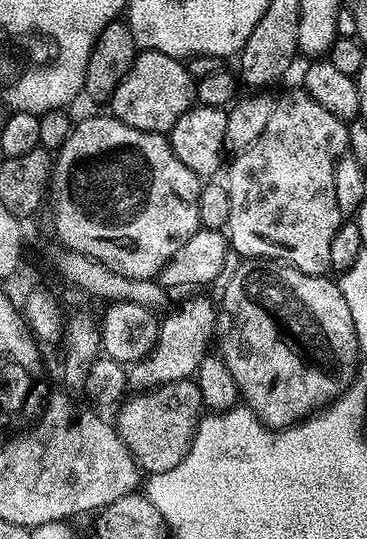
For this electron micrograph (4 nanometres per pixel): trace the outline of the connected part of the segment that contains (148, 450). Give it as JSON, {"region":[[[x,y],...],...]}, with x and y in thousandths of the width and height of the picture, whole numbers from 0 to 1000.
{"region":[[[531,705],[466,707],[368,733],[373,737],[351,735],[324,753],[327,768],[311,774],[316,805],[395,879],[450,878],[485,866],[523,831],[534,792],[550,772],[556,742]]]}

